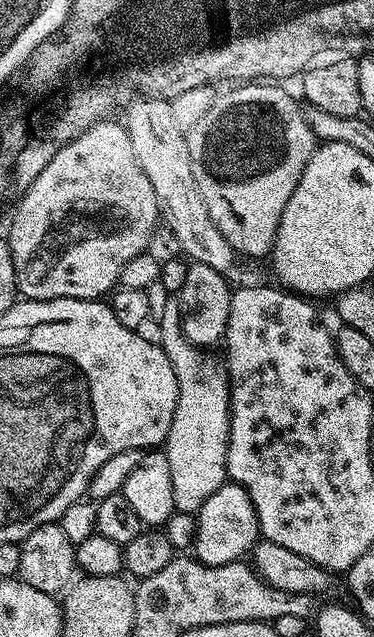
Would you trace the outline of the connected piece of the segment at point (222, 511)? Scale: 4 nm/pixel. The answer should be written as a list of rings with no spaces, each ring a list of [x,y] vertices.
[[[225,481],[198,509],[194,519],[196,536],[192,547],[193,557],[209,566],[243,561],[260,541],[258,517],[252,508],[252,500],[240,484]]]

